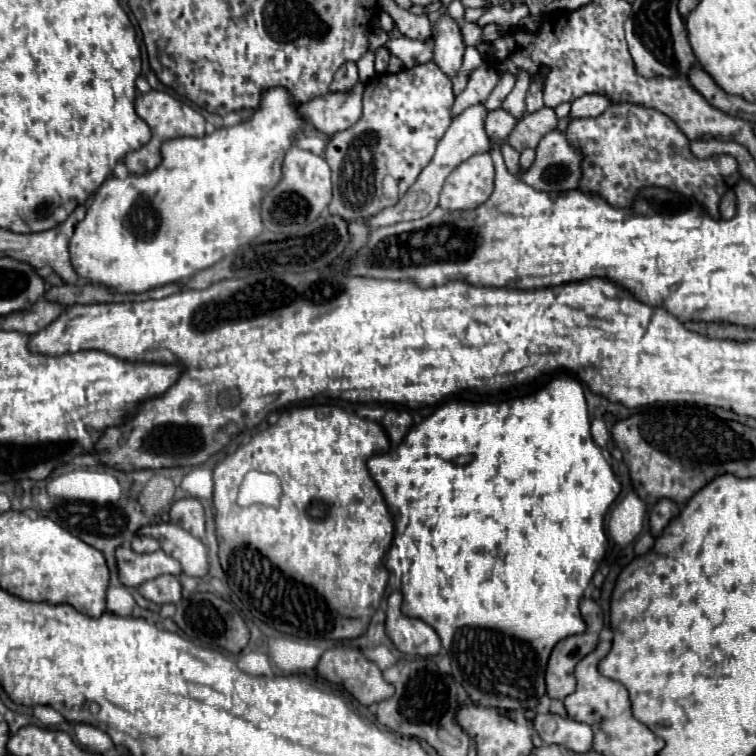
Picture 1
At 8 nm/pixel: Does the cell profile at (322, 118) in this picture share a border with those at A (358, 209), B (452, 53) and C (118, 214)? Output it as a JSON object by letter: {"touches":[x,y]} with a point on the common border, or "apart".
{"A":{"touches":[357,120]},"B":"apart","C":{"touches":[302,115]}}

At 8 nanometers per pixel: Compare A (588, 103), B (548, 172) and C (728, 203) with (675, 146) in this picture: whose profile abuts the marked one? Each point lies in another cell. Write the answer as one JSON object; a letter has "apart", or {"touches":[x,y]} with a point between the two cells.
{"A":{"touches":[590,117]},"B":{"touches":[578,152]},"C":{"touches":[720,201]}}

